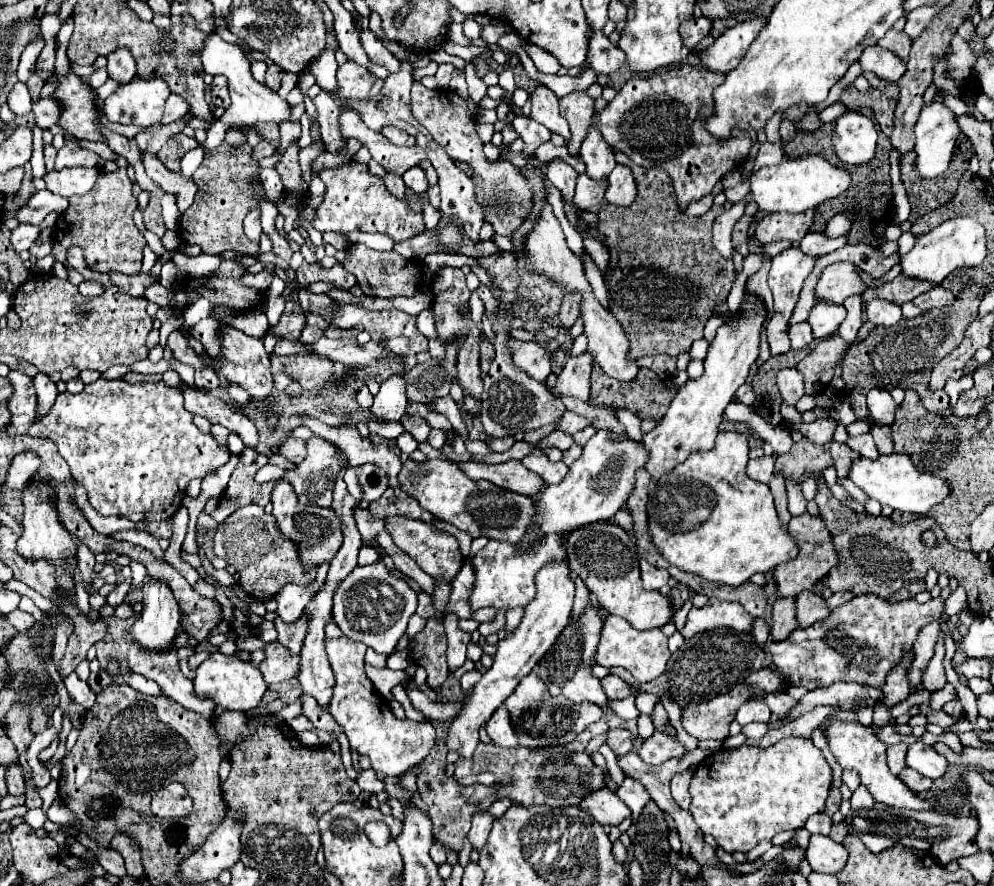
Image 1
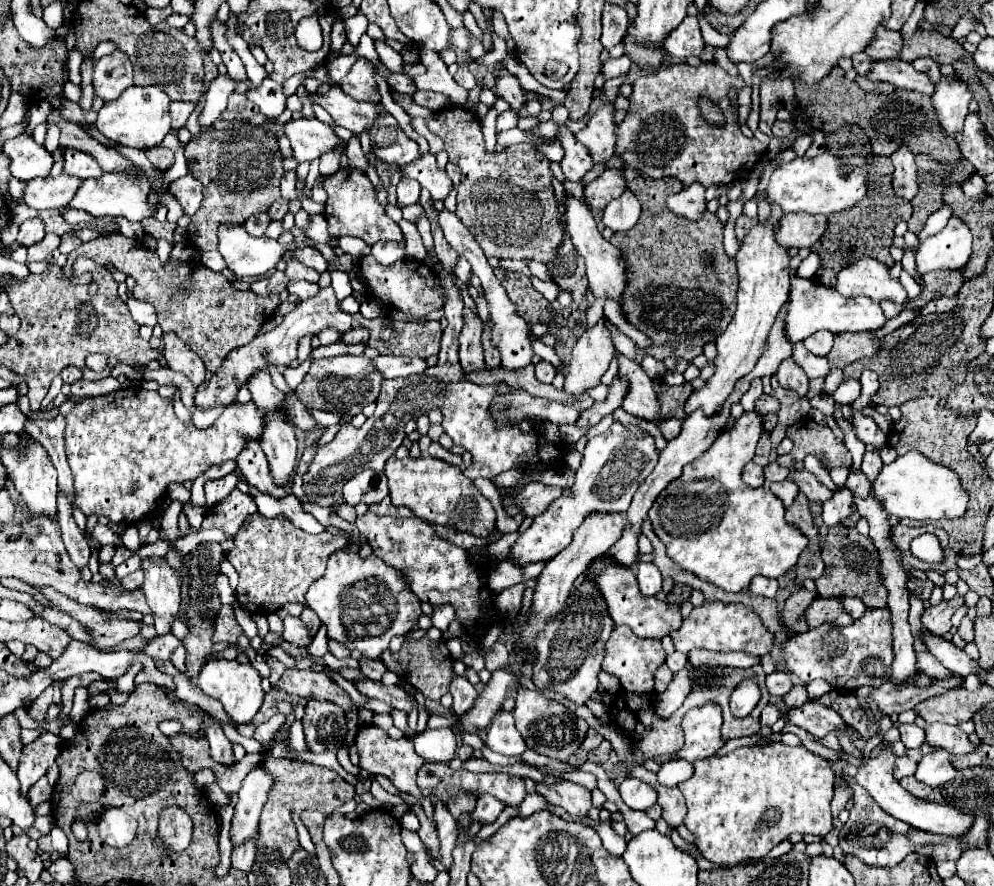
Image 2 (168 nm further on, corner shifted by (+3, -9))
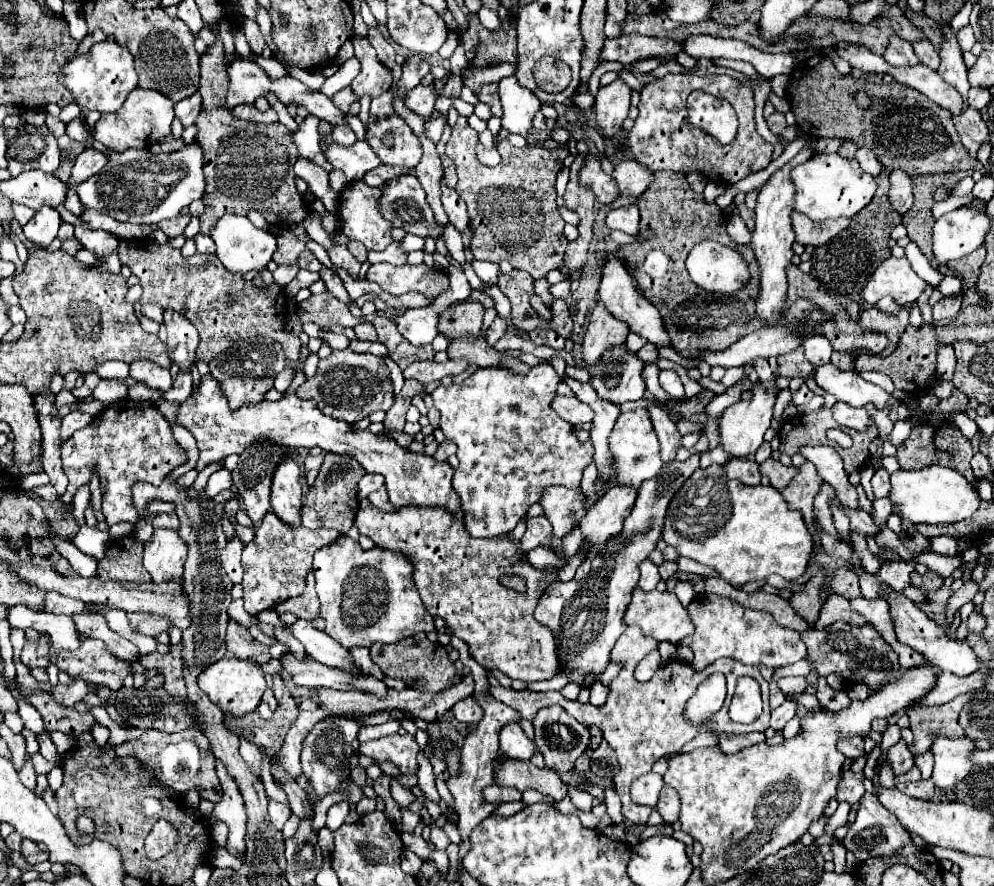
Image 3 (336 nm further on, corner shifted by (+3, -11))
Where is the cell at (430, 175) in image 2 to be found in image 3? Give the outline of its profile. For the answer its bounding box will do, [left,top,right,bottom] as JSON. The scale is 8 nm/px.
[441,179,469,233]

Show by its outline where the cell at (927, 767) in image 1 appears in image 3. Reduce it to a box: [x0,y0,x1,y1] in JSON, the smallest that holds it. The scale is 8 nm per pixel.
[931,735,977,789]

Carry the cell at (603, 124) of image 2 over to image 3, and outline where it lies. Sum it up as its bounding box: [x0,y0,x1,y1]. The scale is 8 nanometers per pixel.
[595,79,631,135]

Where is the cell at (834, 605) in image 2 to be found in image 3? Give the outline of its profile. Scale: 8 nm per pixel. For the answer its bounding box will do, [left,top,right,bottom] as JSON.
[815,593,867,629]

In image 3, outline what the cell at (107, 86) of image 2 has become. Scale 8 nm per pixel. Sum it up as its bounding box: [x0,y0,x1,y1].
[63,41,137,113]

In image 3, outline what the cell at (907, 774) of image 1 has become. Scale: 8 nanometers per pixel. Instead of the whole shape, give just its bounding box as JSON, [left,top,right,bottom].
[897,779,935,801]

